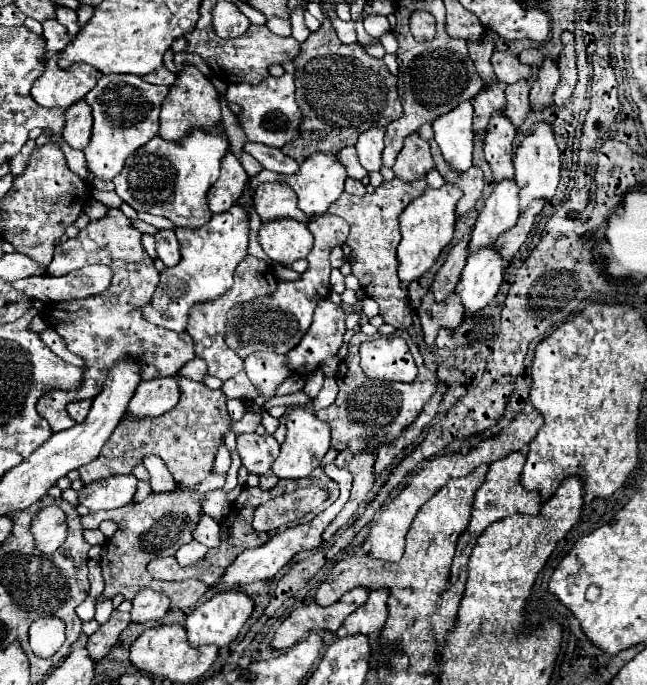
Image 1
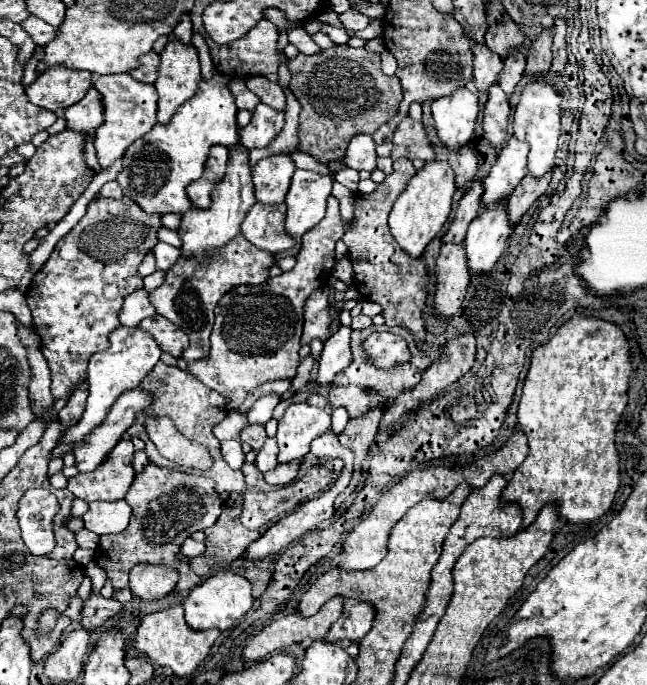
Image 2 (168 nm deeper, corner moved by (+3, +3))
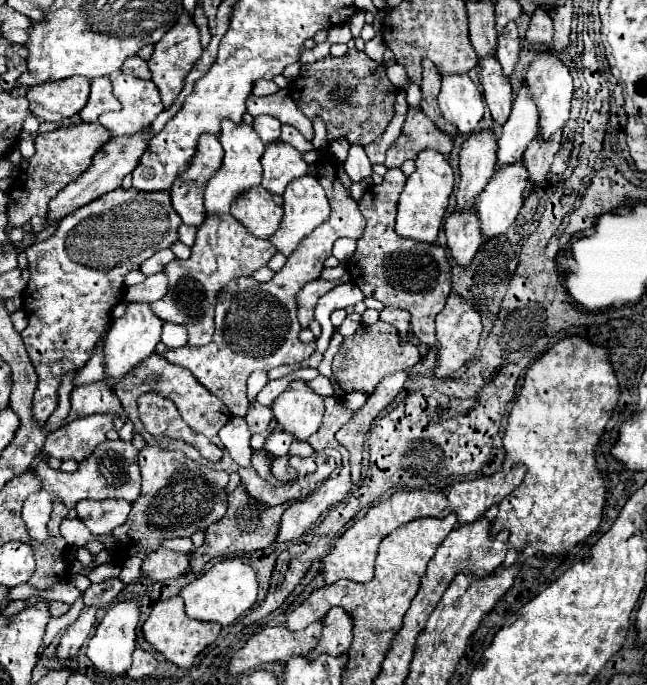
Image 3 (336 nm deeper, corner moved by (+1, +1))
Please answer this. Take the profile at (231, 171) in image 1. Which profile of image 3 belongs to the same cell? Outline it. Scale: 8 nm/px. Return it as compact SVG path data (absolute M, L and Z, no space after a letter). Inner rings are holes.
M200 135L200 143L188 171L176 177L176 185L172 185L170 191L172 207L186 225L200 227L204 223L204 187L222 165L222 157L224 151L218 137Z

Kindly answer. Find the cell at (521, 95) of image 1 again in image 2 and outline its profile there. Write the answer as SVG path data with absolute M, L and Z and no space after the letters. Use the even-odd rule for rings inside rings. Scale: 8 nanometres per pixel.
M510 51L510 55L504 59L504 69L502 69L498 85L502 87L502 91L508 97L514 95L516 85L524 75L524 65L526 65L526 59L524 59L524 55L520 51Z

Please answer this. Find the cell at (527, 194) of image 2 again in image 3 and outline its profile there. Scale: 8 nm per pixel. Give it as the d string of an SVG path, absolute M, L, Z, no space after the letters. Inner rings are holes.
M556 131L556 135L552 135L552 139L548 139L548 141L544 141L544 139L540 139L540 135L536 135L536 139L532 139L532 143L526 147L524 161L526 161L528 173L530 173L530 183L534 187L544 185L546 173L554 159L554 153L560 149L560 137L562 137L562 131Z

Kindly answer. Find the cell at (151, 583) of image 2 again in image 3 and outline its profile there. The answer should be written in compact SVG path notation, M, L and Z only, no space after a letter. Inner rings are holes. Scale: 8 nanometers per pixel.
M160 547L160 551L152 551L152 555L146 555L142 561L142 573L156 581L166 581L172 577L180 577L188 571L190 563L186 553L170 551L166 547Z

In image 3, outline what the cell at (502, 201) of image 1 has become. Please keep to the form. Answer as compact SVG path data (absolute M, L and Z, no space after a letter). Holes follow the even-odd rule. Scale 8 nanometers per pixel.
M522 81L520 89L516 93L516 99L512 103L512 113L510 113L508 121L502 125L502 135L498 139L498 167L514 163L524 155L528 143L538 135L538 121L540 121L540 117L536 113L536 103L532 103L532 93L528 91L528 83Z

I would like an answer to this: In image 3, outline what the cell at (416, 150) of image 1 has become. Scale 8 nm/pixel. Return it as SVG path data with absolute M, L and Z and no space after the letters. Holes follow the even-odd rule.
M410 107L400 137L386 151L384 165L388 169L400 167L406 159L416 159L418 151L422 151L422 149L436 149L442 155L450 155L452 147L454 147L452 135L444 135L444 131L440 131L422 113L420 107Z

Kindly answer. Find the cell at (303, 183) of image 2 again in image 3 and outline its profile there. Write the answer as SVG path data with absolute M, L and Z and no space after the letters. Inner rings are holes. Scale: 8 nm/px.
M308 175L294 179L294 181L286 187L286 191L284 191L282 197L284 197L282 223L280 223L278 231L272 235L270 243L276 247L276 251L280 251L280 253L284 253L285 256L289 256L290 253L296 249L296 245L298 245L312 229L316 229L322 221L328 219L328 215L330 215L330 205L328 205L328 199L326 199L324 189L322 189L322 185L318 183L318 179L316 179L316 177L308 177Z

